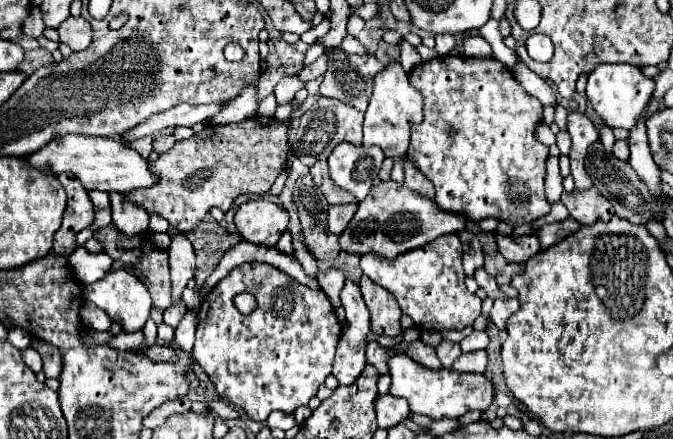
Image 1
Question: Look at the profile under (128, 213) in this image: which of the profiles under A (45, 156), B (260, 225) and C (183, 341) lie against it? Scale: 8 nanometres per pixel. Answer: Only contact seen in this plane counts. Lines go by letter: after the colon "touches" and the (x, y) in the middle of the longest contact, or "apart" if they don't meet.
A: touches (117, 191)
B: apart
C: apart

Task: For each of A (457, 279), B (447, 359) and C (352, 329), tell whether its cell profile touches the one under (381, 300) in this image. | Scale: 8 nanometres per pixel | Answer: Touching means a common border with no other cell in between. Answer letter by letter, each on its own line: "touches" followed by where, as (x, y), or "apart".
A: touches (386, 290)
B: apart
C: touches (366, 305)

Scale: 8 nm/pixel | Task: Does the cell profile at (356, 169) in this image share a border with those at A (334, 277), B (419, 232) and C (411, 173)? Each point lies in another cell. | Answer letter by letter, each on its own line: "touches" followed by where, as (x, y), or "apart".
A: apart
B: touches (366, 195)
C: apart

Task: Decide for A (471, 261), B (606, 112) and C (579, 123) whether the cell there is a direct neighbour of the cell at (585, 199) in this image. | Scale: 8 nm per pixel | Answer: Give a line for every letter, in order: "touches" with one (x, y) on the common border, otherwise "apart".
A: apart
B: apart
C: touches (583, 189)

